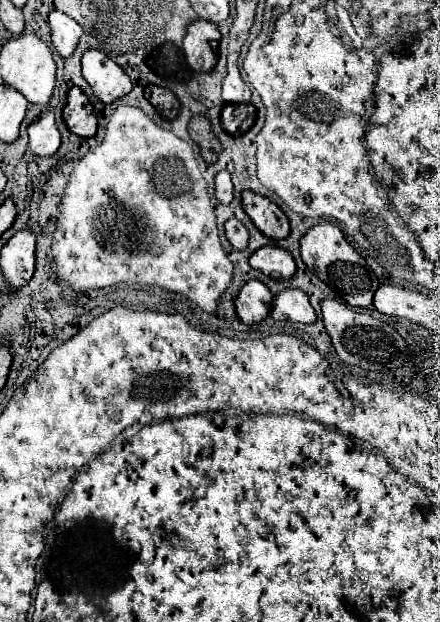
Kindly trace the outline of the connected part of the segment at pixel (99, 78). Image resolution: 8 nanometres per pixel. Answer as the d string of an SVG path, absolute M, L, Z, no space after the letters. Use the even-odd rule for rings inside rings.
M89 49L83 55L83 77L101 103L113 103L133 87L125 71L97 49Z

